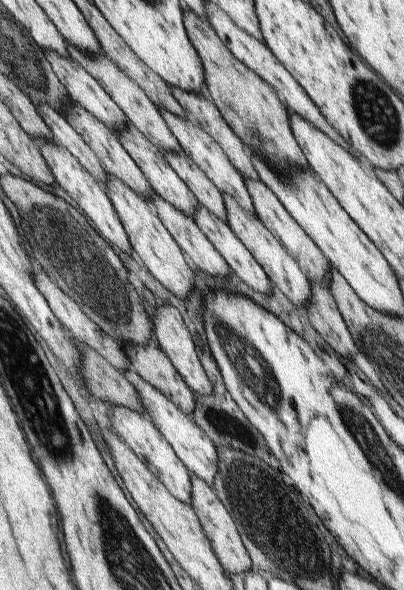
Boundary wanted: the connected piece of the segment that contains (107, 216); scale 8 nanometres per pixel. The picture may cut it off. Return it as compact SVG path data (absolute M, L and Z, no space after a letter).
M42 140L39 143L50 169L54 172L54 177L57 177L58 185L72 197L72 201L86 213L86 217L94 222L98 233L101 233L102 237L112 245L117 245L124 252L131 253L131 243L105 187L77 160L77 157L74 157L73 153L70 153L69 149L55 141Z

